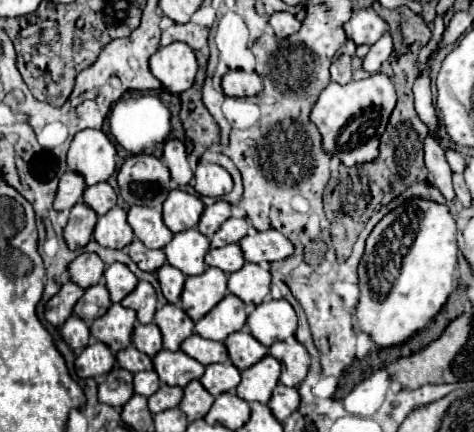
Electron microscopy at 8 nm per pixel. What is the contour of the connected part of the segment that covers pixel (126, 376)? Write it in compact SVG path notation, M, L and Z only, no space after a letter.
M118 365L98 385L98 401L112 407L122 407L132 395L132 373Z

